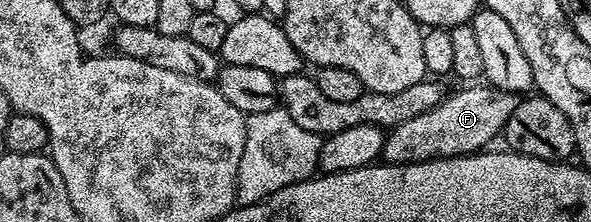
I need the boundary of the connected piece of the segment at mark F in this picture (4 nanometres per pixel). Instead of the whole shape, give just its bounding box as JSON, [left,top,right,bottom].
[382,84,512,164]

